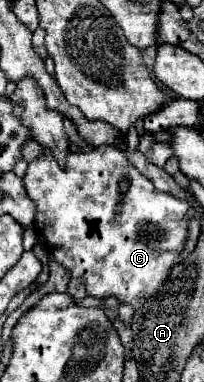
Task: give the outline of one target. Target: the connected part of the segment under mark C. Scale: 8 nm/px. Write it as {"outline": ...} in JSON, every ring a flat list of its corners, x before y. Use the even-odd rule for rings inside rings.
{"outline":[[98,146,98,148,90,150,88,154,74,154,74,152,70,152,70,154,68,154,68,166,66,166,66,168,60,168,60,166,56,164,52,152,50,152,50,150,44,150,44,156,40,156,40,158,34,160,34,162,30,162,28,172,26,172,26,178,24,178,24,186,26,186,26,190,28,190,28,196,34,200,36,208,38,208,38,210,36,210,36,222,34,222,34,228,40,230,40,232,38,232,38,238,42,238,42,240,48,244,50,254,52,254,64,268,68,268,74,278,82,278,82,280,84,280,86,290,88,290,90,296,104,298,106,294,114,294,122,304,130,304,132,308,140,308,140,306,160,288,160,284,168,278,170,268,174,266,174,260,178,258,178,254,182,252,182,248,184,248,184,244,186,244,186,236,188,236,188,224,186,224,188,202,182,202,182,200,178,200,178,198,170,198,170,194,166,194,166,192,158,192,158,190,154,188,154,184,148,182,148,178,144,178,144,176,128,162,128,158,122,154,122,150,118,150,118,148,114,148,114,146],[124,176,130,178,130,190,124,194,124,198,120,198,120,190,118,190,118,188,120,188,120,180,122,180]]}

